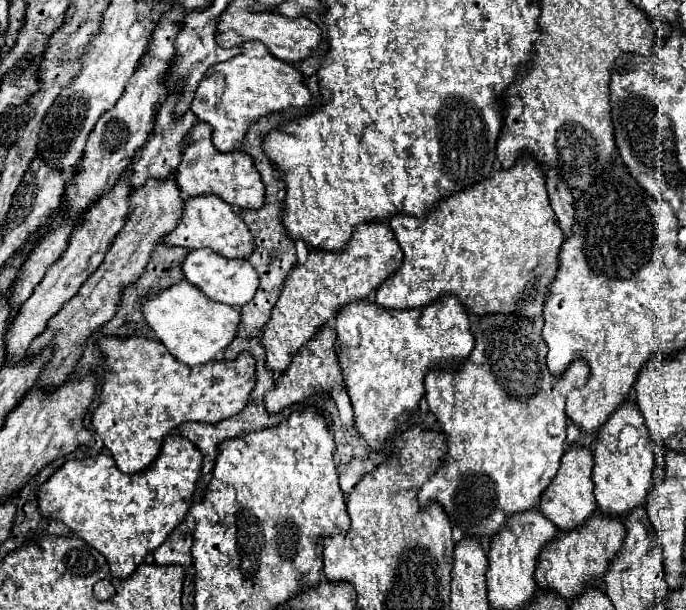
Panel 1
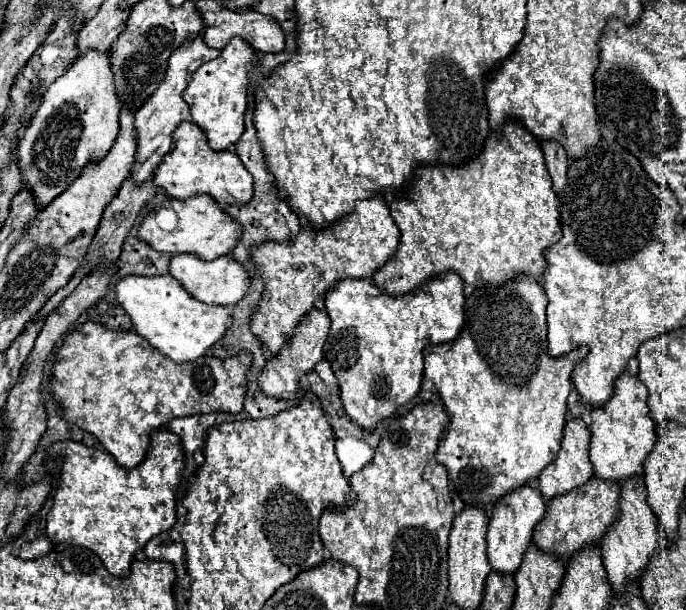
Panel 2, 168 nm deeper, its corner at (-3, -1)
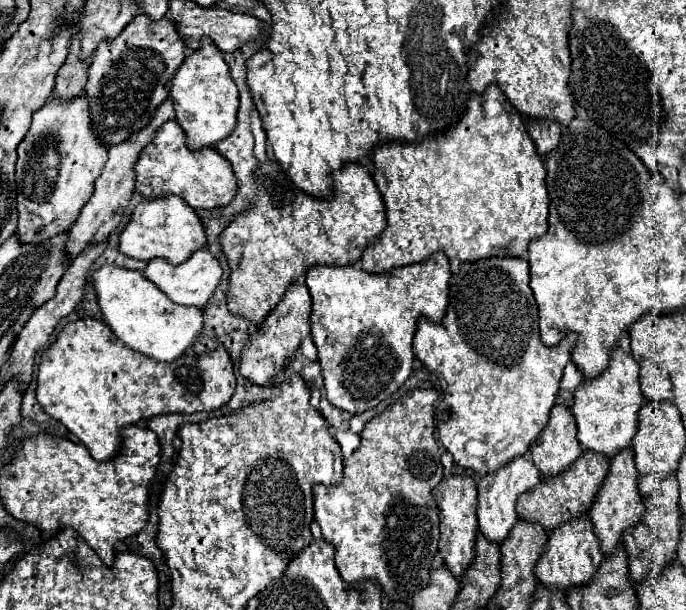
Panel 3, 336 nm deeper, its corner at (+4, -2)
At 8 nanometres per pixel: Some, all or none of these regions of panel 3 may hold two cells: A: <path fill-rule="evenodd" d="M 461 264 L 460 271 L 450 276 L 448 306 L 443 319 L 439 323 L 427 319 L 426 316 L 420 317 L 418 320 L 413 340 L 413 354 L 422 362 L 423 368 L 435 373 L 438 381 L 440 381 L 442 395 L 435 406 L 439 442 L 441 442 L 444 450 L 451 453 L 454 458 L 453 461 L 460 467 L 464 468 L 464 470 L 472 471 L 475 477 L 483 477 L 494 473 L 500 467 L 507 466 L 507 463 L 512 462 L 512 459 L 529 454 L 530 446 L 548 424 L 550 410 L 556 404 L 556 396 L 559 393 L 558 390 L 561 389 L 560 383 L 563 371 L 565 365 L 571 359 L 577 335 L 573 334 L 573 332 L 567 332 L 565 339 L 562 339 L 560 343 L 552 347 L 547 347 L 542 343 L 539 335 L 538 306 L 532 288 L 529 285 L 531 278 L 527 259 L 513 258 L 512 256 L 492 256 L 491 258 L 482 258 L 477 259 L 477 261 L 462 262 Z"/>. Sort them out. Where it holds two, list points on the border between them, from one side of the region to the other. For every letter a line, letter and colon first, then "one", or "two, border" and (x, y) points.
A: one

